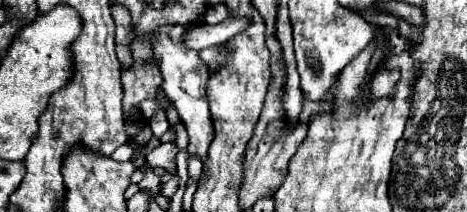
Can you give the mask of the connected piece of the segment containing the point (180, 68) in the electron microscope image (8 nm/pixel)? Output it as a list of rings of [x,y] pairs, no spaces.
[[[171,27],[171,31],[163,31],[163,39],[155,43],[155,51],[159,51],[159,67],[163,71],[163,91],[173,101],[181,117],[181,123],[185,125],[189,133],[187,151],[189,155],[195,155],[205,163],[209,155],[209,145],[215,137],[215,127],[209,115],[209,103],[207,103],[207,91],[205,91],[209,71],[207,67],[203,67],[203,61],[199,59],[197,51],[185,47],[183,33],[185,33],[183,27]]]

